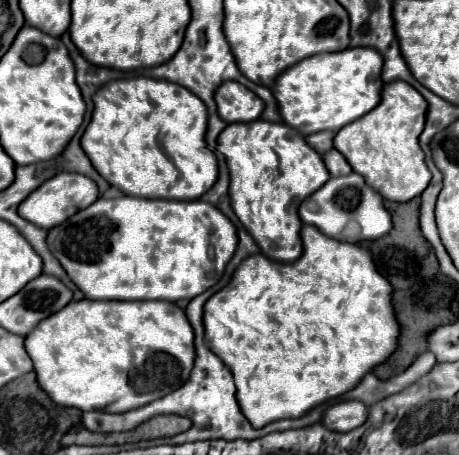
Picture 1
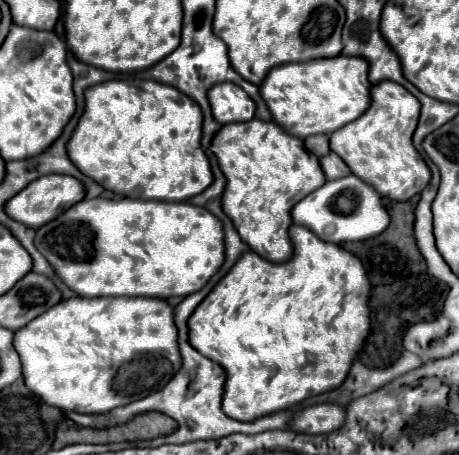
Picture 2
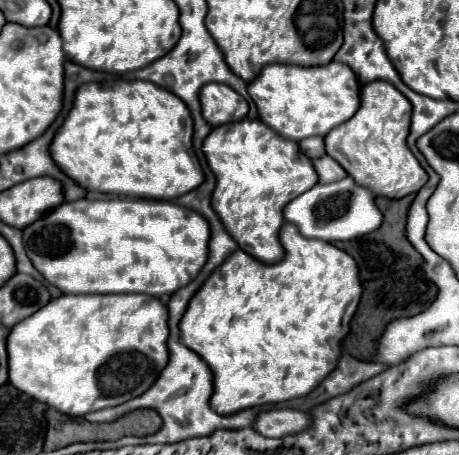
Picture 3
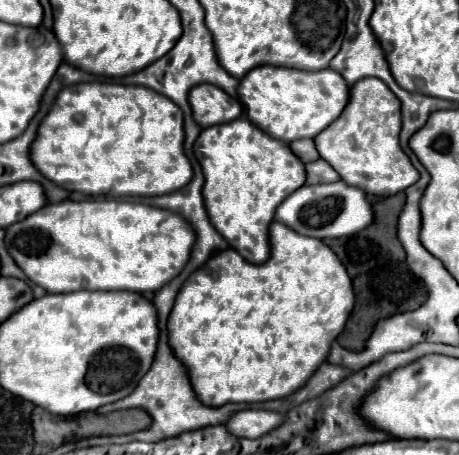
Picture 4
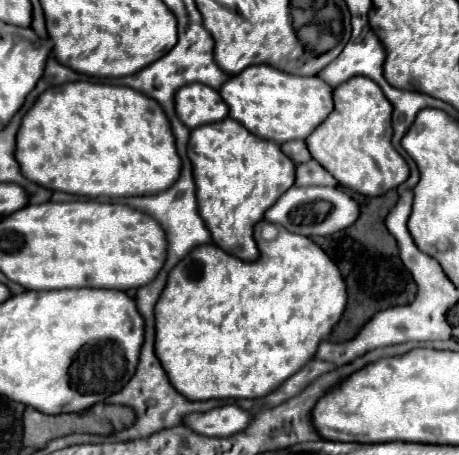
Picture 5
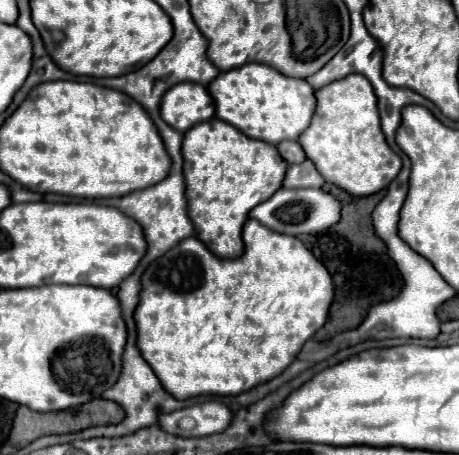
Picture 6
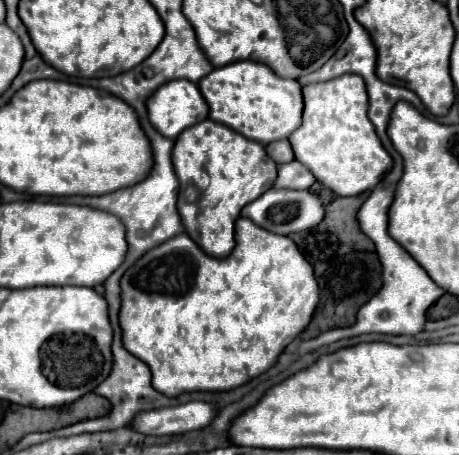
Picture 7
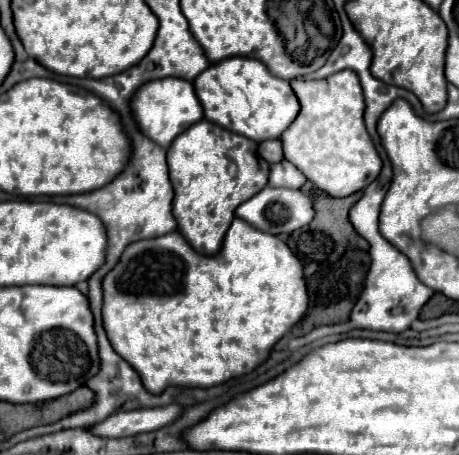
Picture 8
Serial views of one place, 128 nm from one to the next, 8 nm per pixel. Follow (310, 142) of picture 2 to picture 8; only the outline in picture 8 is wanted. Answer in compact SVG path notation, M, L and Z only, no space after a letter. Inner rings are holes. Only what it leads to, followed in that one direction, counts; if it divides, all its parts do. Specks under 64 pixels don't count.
M266 140L266 142L260 142L260 144L258 144L258 154L260 154L266 162L276 164L276 162L284 160L282 142L280 142L280 140Z

